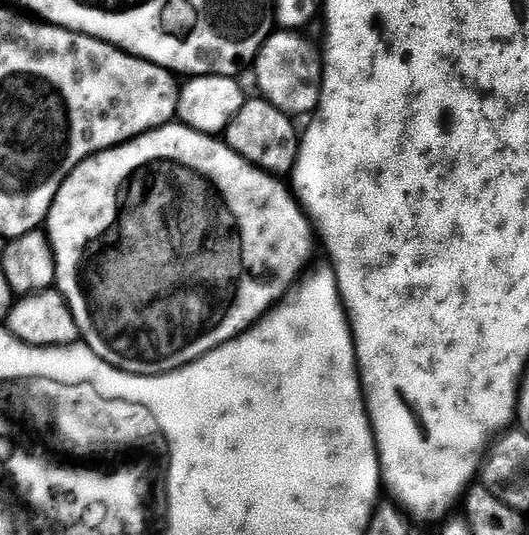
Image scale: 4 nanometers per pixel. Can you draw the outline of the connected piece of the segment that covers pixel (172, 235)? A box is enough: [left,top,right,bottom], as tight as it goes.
[44,123,316,377]

